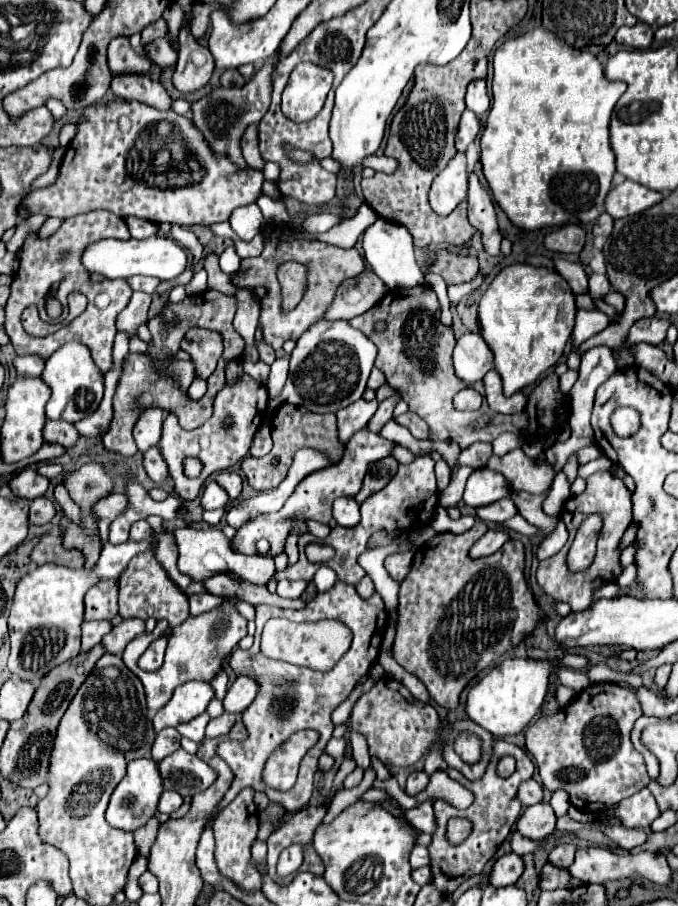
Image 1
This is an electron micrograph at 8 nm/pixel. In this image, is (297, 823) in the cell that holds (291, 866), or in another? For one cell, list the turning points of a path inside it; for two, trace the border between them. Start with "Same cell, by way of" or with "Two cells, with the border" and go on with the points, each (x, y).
Two cells, with the border (284, 851), (284, 849), (288, 848), (288, 846), (291, 846), (292, 844), (305, 846)

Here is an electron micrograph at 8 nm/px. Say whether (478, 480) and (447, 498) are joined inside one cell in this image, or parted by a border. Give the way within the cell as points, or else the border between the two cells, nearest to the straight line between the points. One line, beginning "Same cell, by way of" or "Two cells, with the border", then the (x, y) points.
Two cells, with the border (463, 501), (463, 491), (466, 485), (466, 480), (468, 479), (468, 476), (470, 476), (470, 474), (474, 471), (474, 469)

